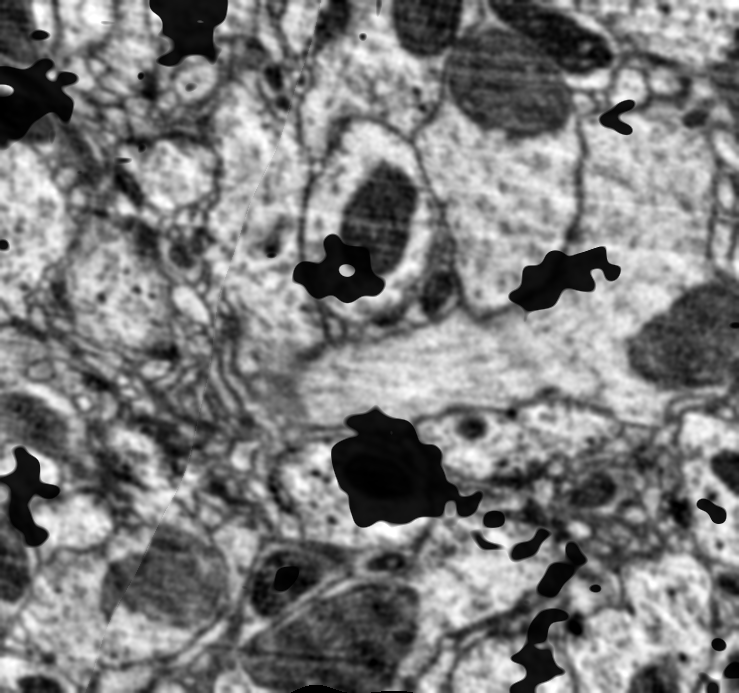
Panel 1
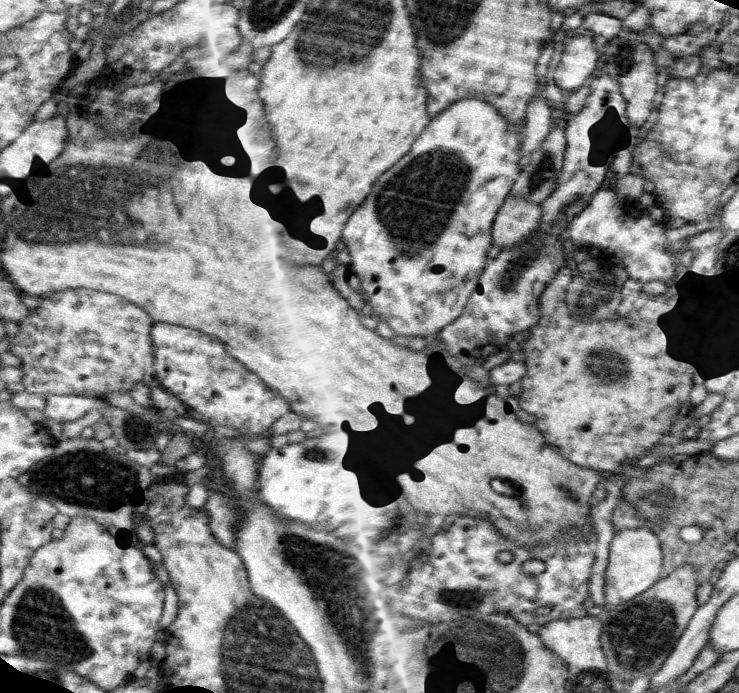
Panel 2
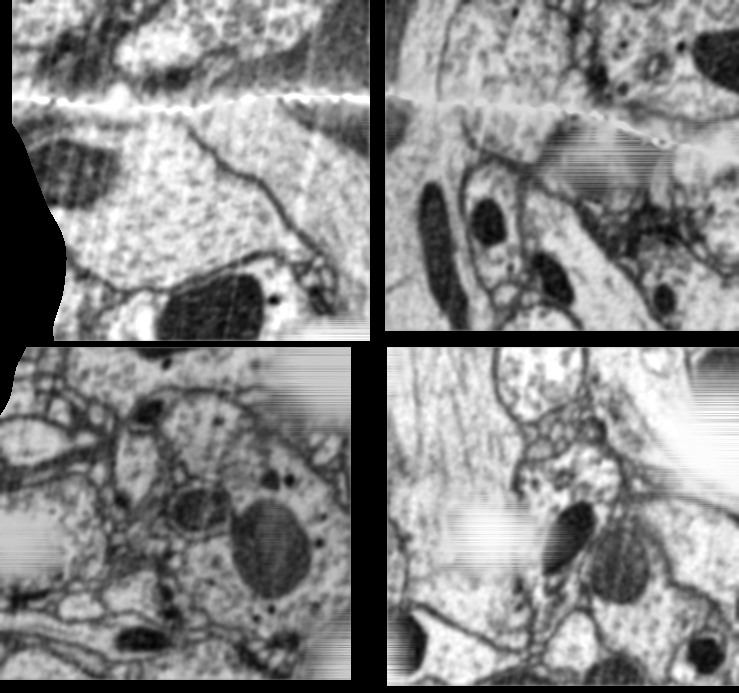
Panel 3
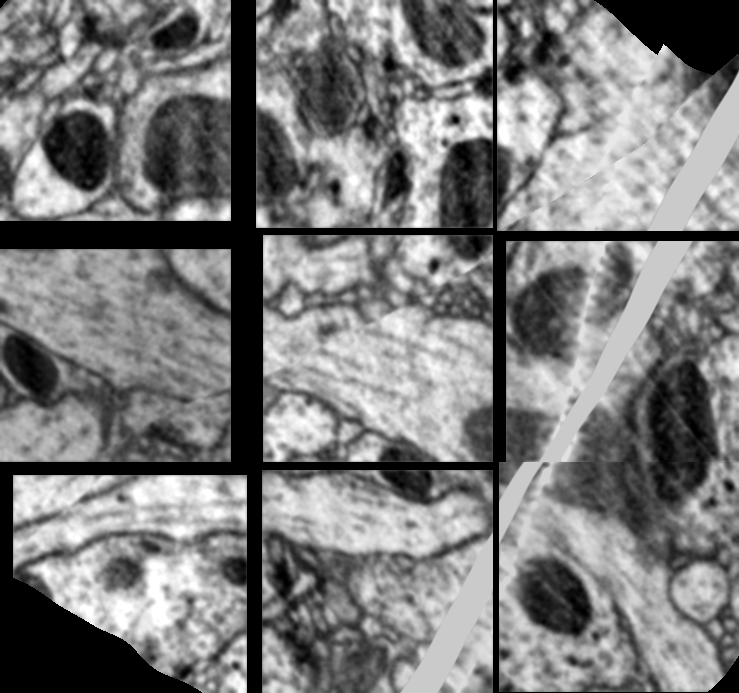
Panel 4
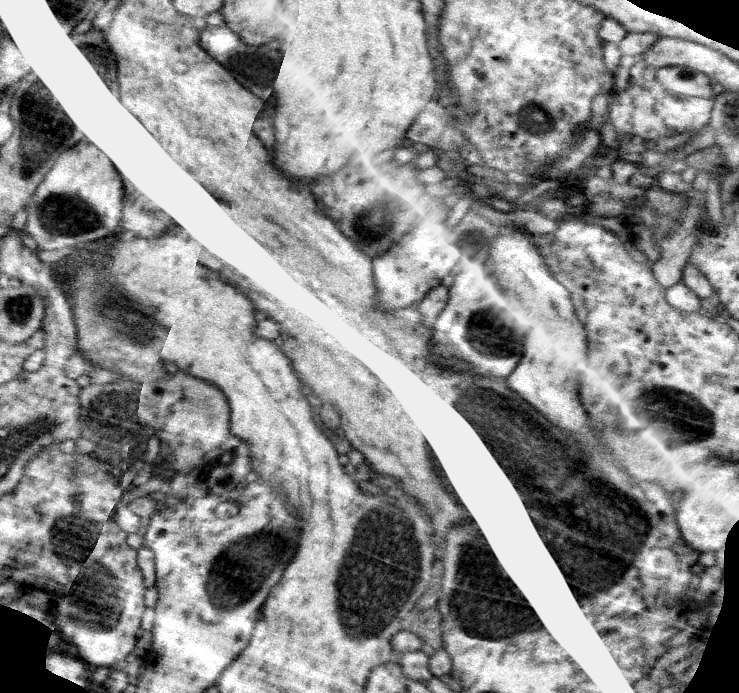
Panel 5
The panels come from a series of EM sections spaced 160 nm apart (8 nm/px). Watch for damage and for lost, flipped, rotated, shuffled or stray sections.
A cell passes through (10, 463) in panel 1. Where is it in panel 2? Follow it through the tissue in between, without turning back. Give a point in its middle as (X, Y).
(634, 564)

